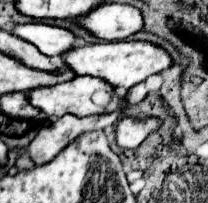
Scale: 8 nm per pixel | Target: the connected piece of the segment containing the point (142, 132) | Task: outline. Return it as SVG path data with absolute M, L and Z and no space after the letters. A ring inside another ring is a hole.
M121 116L113 126L113 134L121 148L137 148L159 126L161 126L161 118L155 116L147 116L147 118Z

